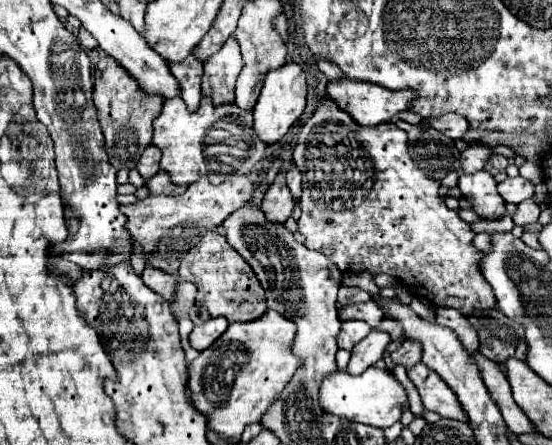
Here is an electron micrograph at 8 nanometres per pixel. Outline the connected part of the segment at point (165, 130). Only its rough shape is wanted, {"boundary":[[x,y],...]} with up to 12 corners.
{"boundary":[[201,98],[189,112],[165,100],[153,146],[173,184],[209,172],[205,136],[217,120],[251,126],[251,112]]}

